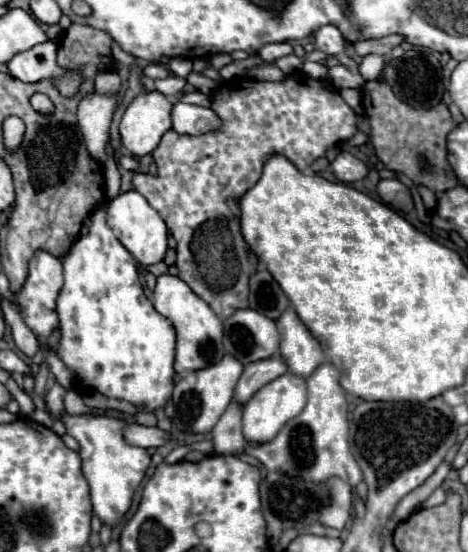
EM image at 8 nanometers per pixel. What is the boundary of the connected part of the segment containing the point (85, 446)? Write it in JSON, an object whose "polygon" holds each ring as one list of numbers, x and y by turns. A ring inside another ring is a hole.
{"polygon":[[66,414,64,420,66,432,74,436,80,444,80,458,82,458,82,472,90,484,90,500,94,514,108,526,116,526,122,516,130,510,134,490,140,486,148,466,150,456,144,448,128,446,122,438,126,422,106,418,106,416,70,416]]}

